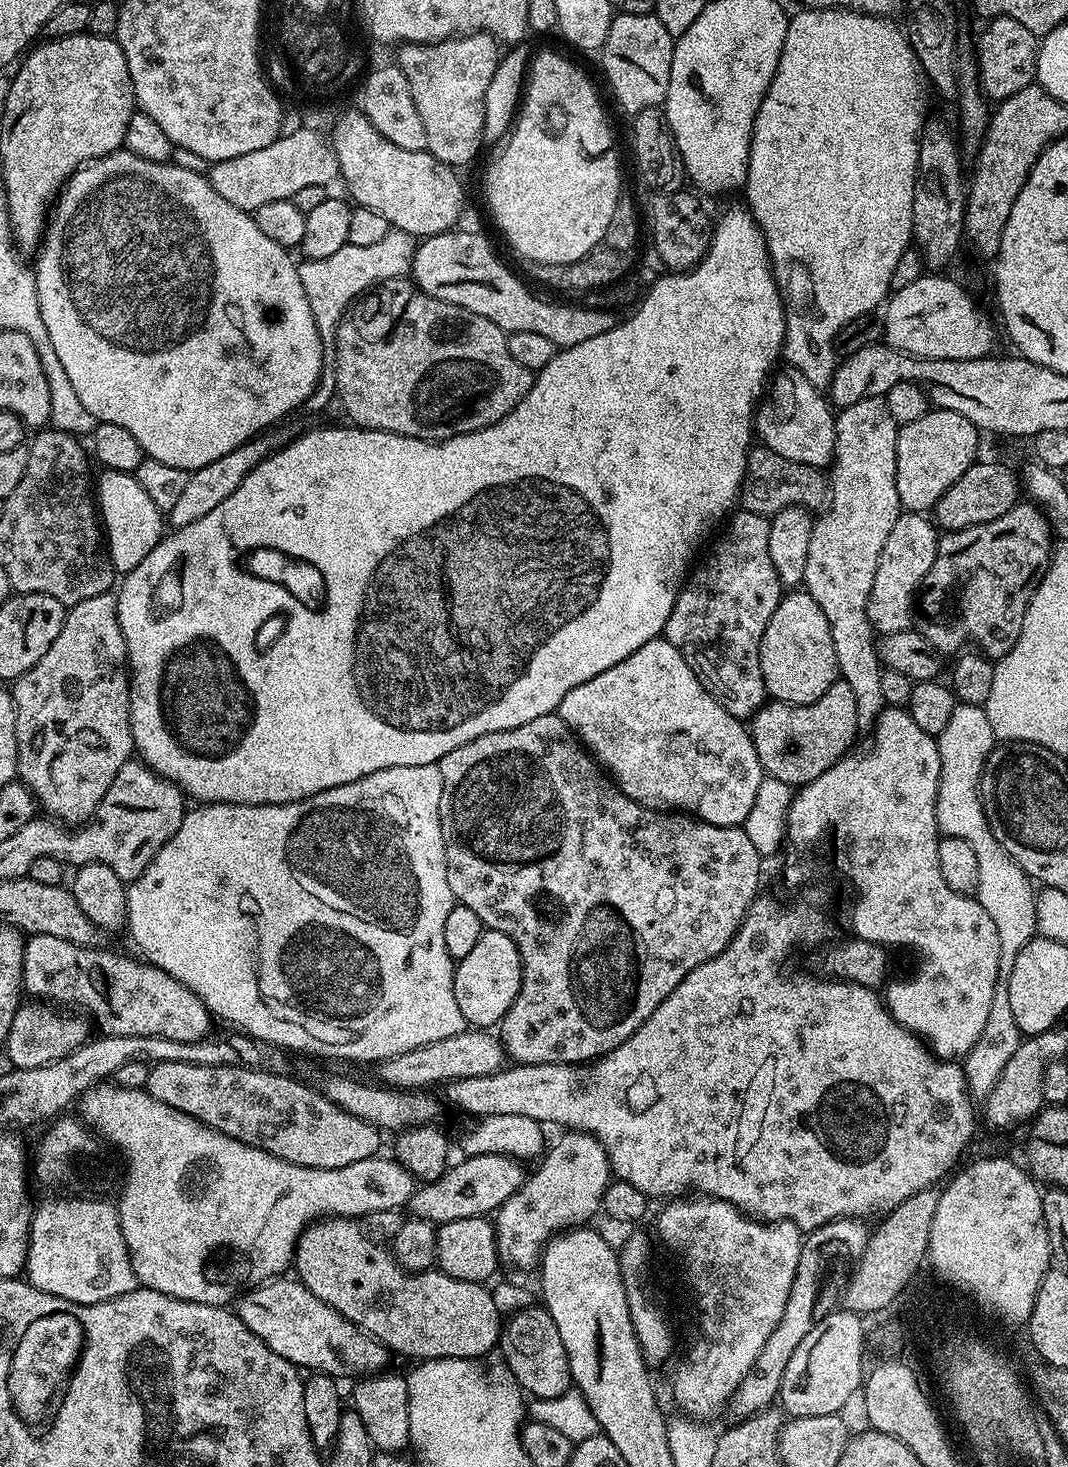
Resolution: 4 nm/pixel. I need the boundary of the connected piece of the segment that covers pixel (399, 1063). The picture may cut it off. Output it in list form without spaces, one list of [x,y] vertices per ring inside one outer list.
[[[465,1030],[454,1034],[454,1038],[442,1038],[438,1042],[406,1050],[406,1054],[381,1060],[378,1068],[381,1078],[384,1079],[381,1081],[393,1089],[428,1090],[431,1089],[431,1084],[443,1086],[452,1080],[493,1076],[505,1067],[505,1064],[506,1053],[499,1035],[488,1030]]]

